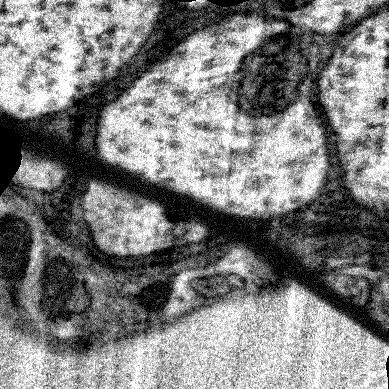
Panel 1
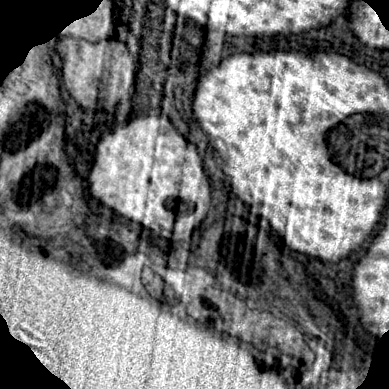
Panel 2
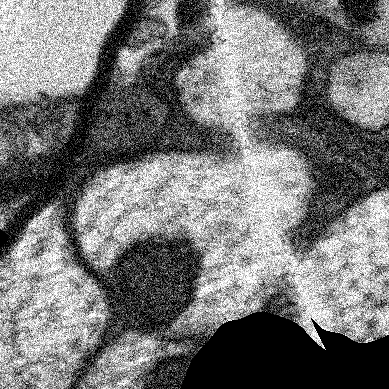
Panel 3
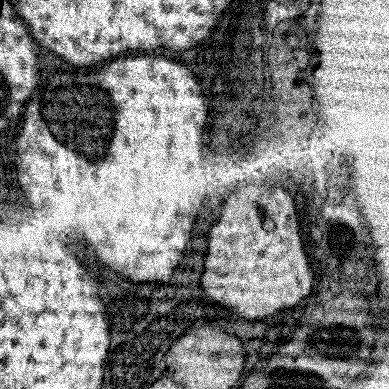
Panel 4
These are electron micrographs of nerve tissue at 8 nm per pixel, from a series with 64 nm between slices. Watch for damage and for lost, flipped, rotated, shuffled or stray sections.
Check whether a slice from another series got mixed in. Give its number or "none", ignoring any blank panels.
none

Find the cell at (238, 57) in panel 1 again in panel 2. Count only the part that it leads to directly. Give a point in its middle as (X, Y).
(311, 144)

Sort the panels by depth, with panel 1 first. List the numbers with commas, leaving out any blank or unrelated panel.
1, 2, 4, 3

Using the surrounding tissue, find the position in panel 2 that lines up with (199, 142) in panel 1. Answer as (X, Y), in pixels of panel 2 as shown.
(288, 143)

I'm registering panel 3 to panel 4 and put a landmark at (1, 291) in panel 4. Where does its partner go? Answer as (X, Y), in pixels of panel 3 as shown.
(365, 309)

